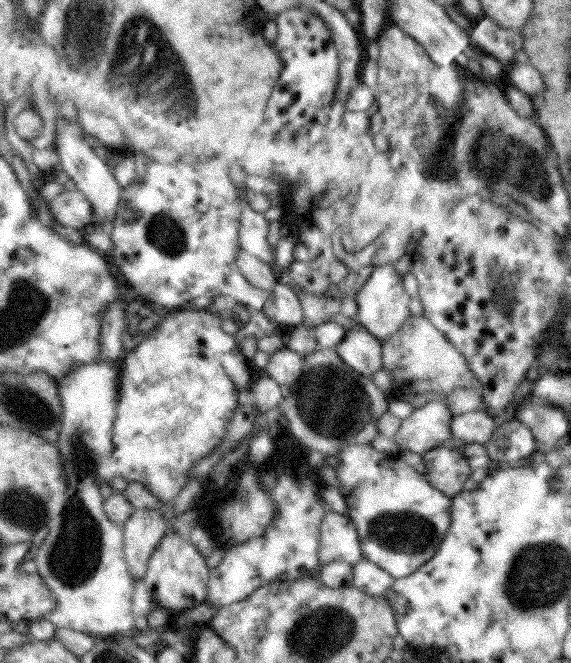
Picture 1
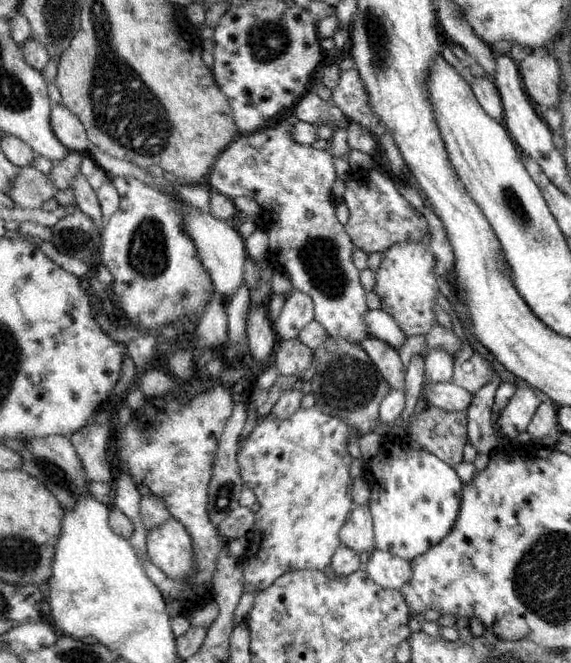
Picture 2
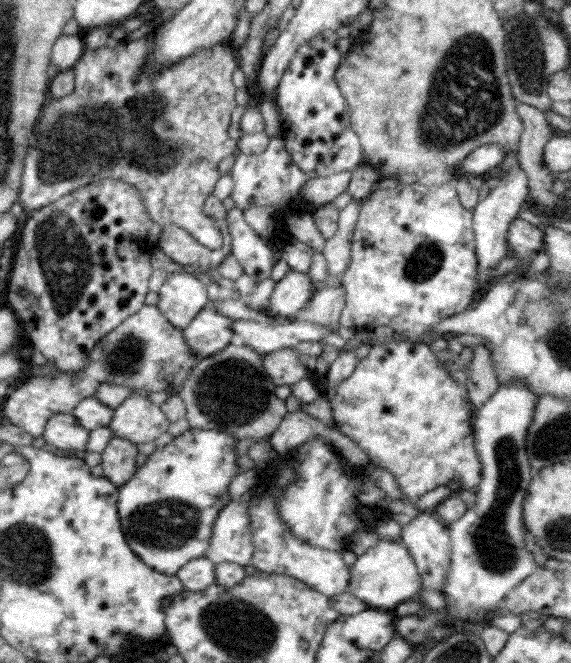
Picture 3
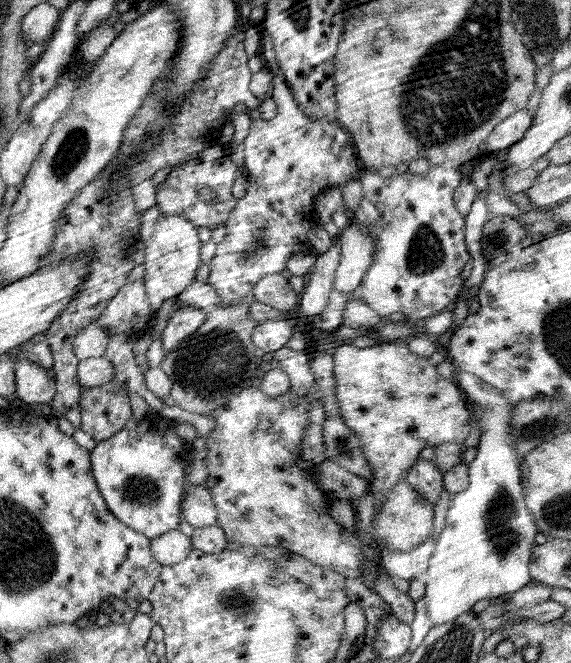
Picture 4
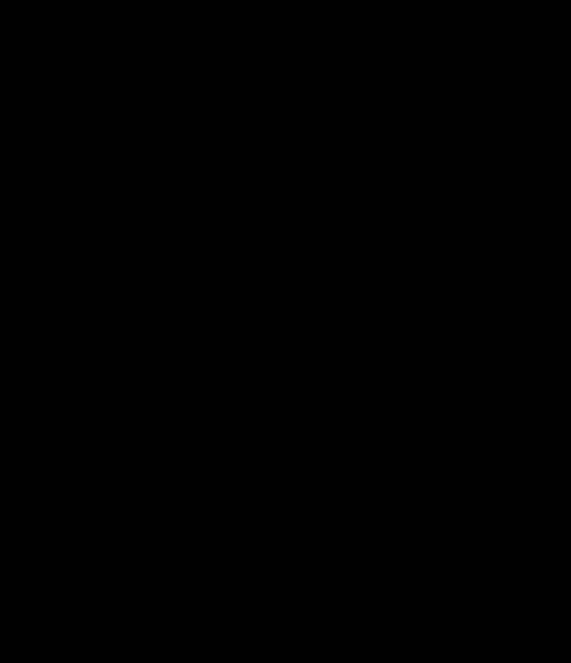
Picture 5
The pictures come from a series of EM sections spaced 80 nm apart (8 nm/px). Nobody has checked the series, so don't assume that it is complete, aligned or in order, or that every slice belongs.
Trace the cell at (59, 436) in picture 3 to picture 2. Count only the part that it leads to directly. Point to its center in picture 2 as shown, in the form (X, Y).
(513, 420)

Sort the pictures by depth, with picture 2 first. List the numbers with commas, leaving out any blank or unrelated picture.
2, 4, 1, 3

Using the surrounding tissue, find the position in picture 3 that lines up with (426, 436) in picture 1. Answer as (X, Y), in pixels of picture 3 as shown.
(139, 422)

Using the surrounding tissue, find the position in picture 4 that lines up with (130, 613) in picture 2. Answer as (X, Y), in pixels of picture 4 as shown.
(453, 576)

